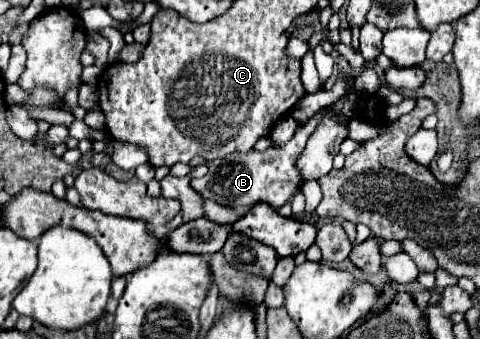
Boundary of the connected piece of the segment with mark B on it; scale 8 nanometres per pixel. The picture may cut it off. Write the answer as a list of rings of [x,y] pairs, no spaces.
[[[324,108],[316,116],[306,120],[304,124],[298,124],[298,130],[286,144],[270,146],[264,152],[256,152],[256,150],[250,150],[246,154],[236,152],[236,154],[228,154],[228,158],[216,158],[216,160],[208,162],[208,174],[202,178],[194,178],[192,188],[200,196],[210,198],[210,200],[218,202],[220,206],[228,206],[228,208],[242,210],[242,208],[250,208],[252,204],[258,204],[258,202],[266,202],[272,208],[280,208],[294,196],[294,192],[298,192],[298,188],[302,184],[300,170],[296,170],[296,162],[312,134],[312,130],[316,130],[316,126],[324,118],[336,118],[336,122],[344,122],[344,116],[340,112],[336,112],[332,108]]]

